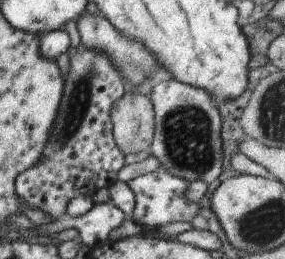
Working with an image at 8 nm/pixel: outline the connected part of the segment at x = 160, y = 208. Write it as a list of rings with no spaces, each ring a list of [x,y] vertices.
[[[161,169],[140,175],[131,179],[128,186],[135,195],[135,209],[133,209],[132,219],[146,229],[156,229],[157,227],[168,228],[171,223],[179,223],[179,221],[191,221],[193,217],[201,213],[201,203],[189,203],[185,199],[187,183],[181,177],[171,175],[167,169]]]

